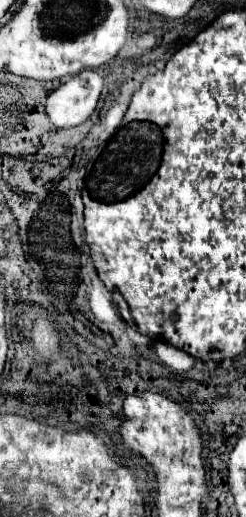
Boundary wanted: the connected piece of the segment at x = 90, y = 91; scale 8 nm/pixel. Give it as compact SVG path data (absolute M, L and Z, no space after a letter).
M81 71L59 85L45 103L49 121L59 127L77 127L89 119L101 97L103 77L97 71Z

